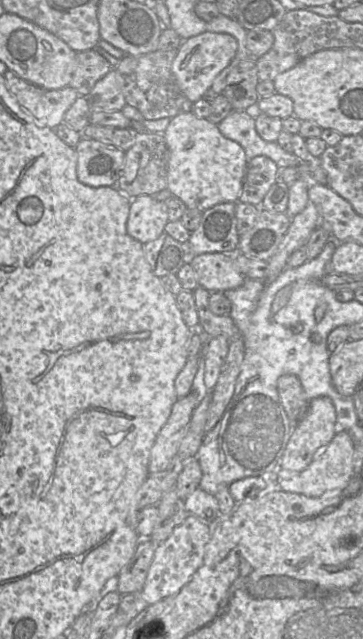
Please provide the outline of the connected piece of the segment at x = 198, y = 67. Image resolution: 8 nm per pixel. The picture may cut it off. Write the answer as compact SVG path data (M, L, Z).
M205 31L184 40L178 48L171 70L183 94L195 102L212 86L217 75L226 68L237 52L237 40L227 33Z

